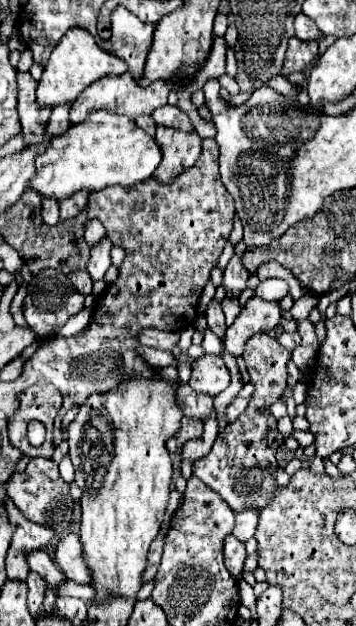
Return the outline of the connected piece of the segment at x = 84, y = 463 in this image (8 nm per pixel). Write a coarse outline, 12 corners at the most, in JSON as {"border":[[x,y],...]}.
{"border":[[130,379],[68,425],[96,603],[136,599],[172,481],[178,385]]}

